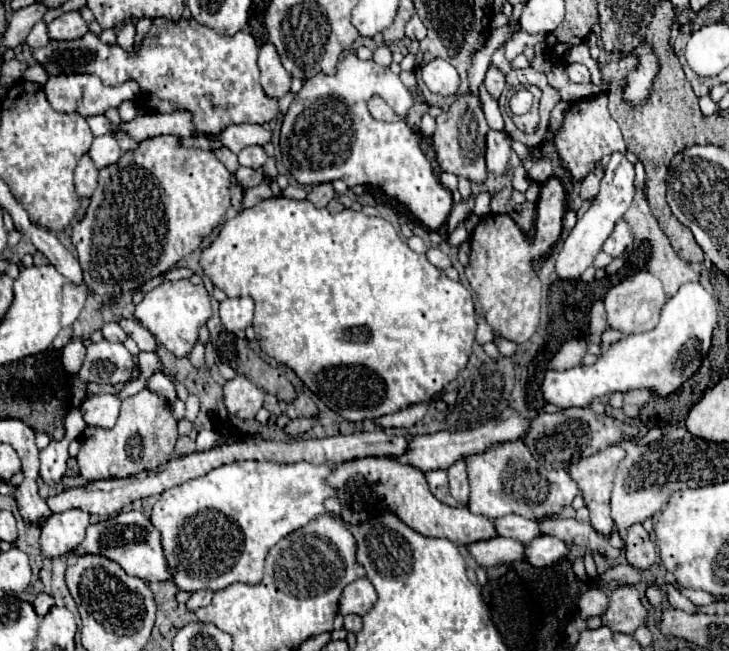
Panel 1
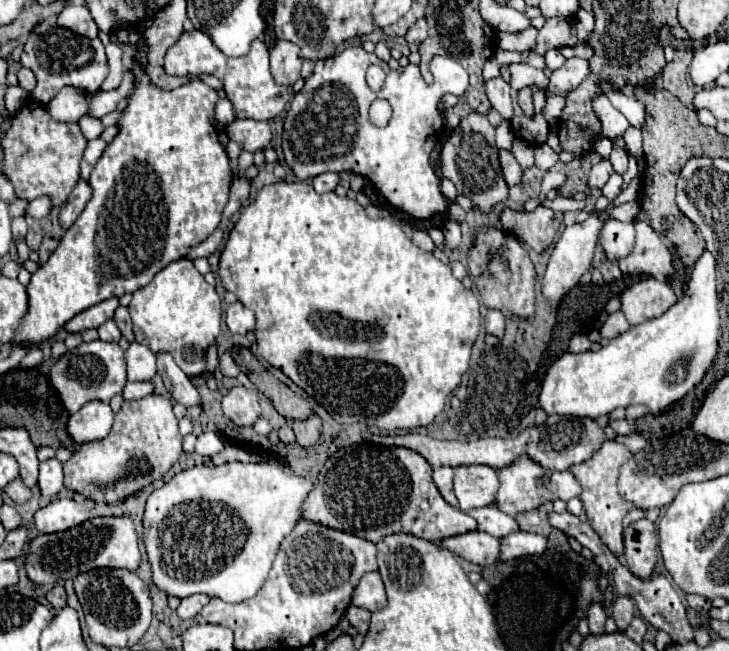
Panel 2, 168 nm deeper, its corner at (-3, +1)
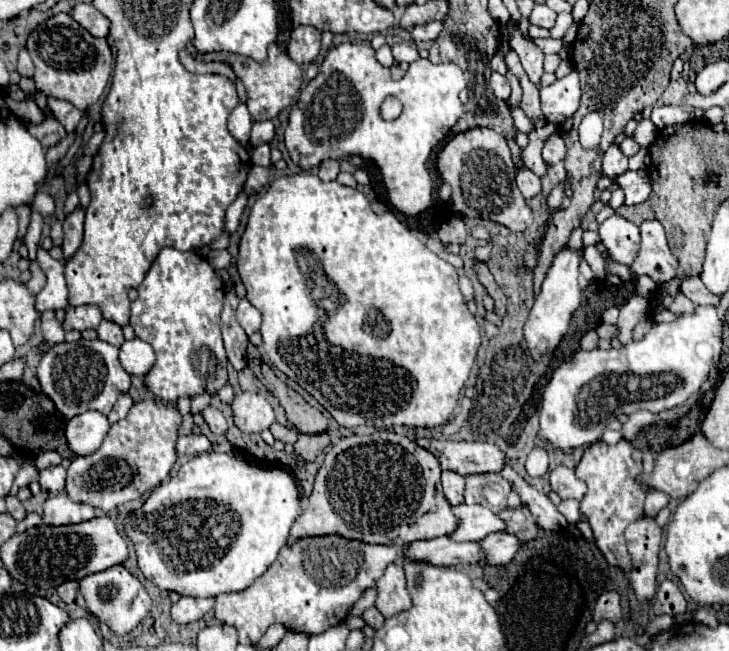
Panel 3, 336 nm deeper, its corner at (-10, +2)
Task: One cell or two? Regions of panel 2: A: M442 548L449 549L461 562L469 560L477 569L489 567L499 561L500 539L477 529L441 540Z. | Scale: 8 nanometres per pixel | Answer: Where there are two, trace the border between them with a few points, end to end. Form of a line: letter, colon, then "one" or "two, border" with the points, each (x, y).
A: one

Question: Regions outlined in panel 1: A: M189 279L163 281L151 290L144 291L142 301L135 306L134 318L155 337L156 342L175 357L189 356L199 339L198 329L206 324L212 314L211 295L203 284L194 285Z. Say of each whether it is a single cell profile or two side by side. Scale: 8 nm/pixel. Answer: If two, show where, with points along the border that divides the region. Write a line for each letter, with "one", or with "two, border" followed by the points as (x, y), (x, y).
A: one

